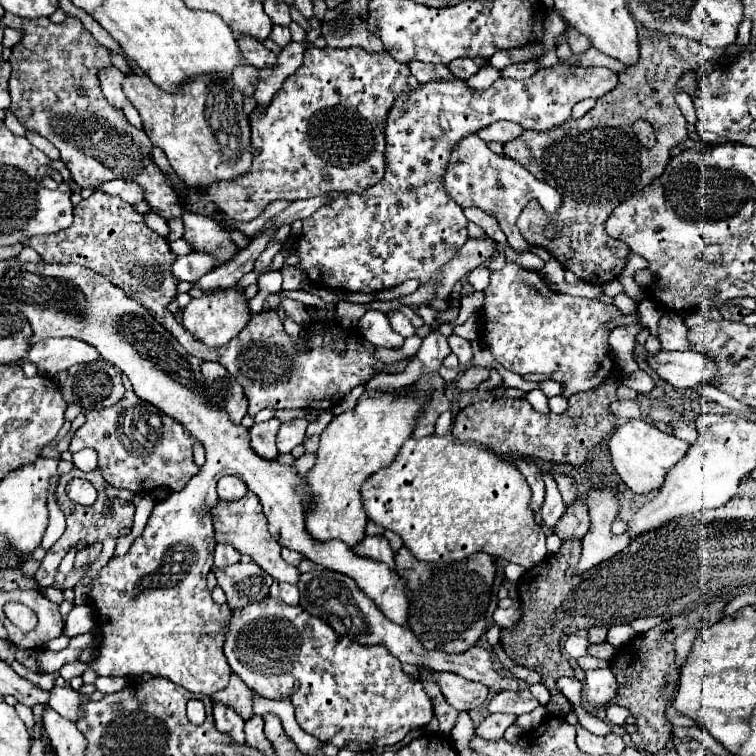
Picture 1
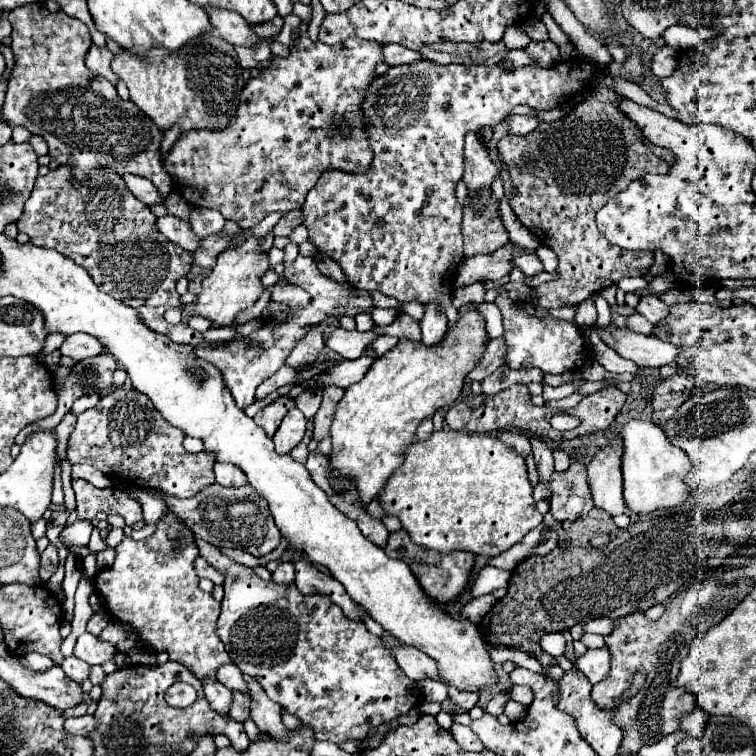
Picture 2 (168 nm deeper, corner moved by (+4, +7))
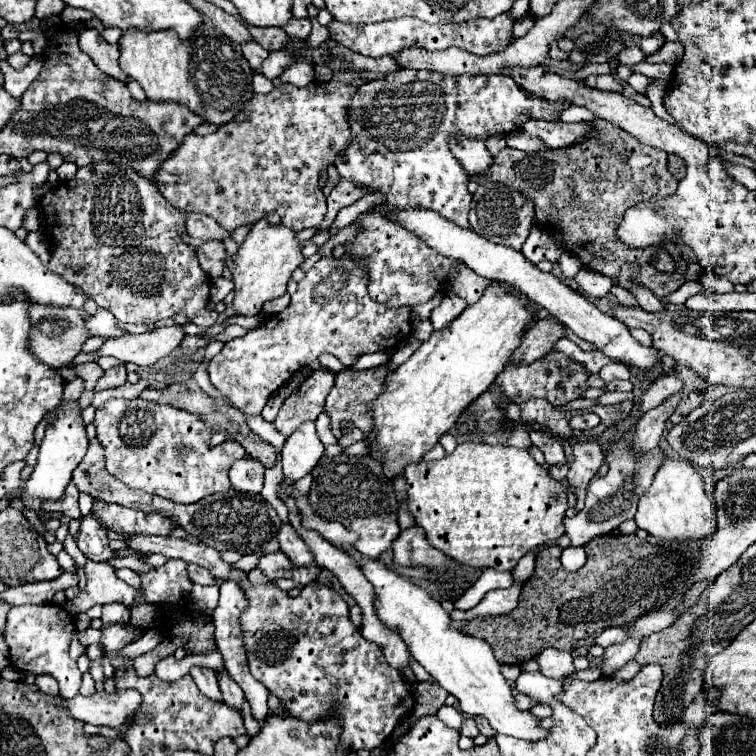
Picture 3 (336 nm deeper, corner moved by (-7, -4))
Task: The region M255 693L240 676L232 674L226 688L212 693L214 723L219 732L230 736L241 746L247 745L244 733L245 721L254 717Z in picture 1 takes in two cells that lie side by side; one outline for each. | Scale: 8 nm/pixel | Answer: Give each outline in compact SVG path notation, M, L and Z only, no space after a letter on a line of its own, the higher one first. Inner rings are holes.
M234 673L230 676L228 686L212 693L211 696L213 704L228 706L237 716L241 716L244 721L250 720L255 715L255 712L253 712L254 699L254 690L249 688L241 680L240 676Z
M213 704L213 717L219 732L230 736L234 742L241 746L247 745L244 733L245 721L241 719L241 716L237 716L228 706Z

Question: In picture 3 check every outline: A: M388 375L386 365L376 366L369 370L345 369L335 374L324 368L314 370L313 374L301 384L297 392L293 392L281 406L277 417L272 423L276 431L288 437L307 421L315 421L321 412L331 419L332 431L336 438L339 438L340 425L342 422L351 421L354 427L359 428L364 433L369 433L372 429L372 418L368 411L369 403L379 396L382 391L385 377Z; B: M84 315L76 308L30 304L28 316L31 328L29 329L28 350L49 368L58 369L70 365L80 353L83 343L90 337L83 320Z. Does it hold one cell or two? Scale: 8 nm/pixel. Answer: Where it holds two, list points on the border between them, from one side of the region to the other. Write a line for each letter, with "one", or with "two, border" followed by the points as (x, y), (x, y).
A: two, border (336, 374), (332, 388), (326, 395), (324, 410)
B: one

